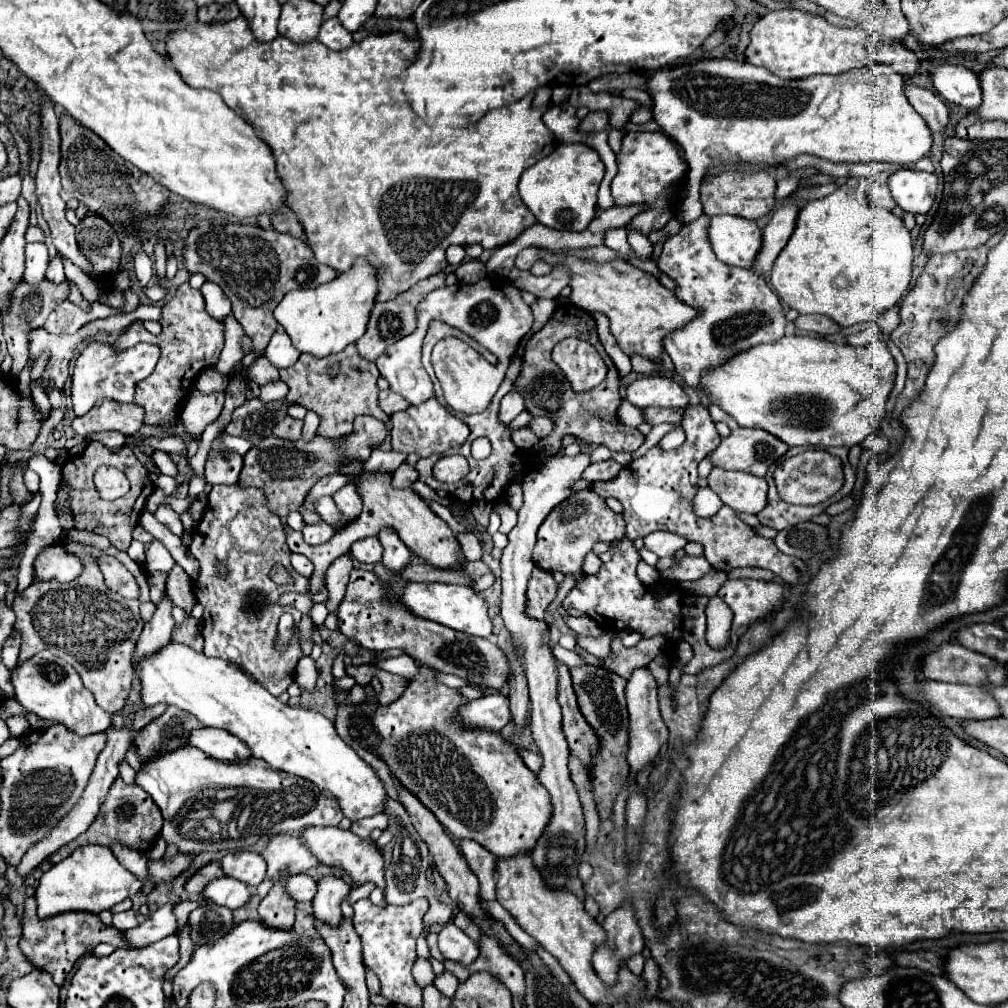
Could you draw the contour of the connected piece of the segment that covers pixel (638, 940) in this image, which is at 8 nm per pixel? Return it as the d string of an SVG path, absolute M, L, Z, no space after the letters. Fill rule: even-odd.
M627 902L619 910L609 914L601 926L607 934L607 940L593 954L593 970L601 978L601 982L611 988L617 980L619 970L631 956L641 954L645 944L633 910Z

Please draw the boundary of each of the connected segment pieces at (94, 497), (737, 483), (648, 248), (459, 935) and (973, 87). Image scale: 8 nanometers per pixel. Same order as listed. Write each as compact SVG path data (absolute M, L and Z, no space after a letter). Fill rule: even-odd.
M89 442L87 448L79 456L73 456L63 466L63 484L57 492L55 507L67 501L71 508L73 508L75 528L77 530L87 530L91 534L105 536L105 538L109 538L111 546L115 546L117 550L127 550L129 544L131 544L131 532L137 526L139 516L145 510L145 500L153 492L153 488L155 486L149 480L147 468L135 458L135 454L133 454L131 448L123 446L121 450L109 452L101 442ZM99 466L115 466L115 468L119 468L129 478L131 490L125 496L121 496L121 498L113 500L113 502L101 500L99 494L97 494L97 490L95 490L95 484L93 484L93 474L95 474L95 470Z
M713 468L709 474L709 488L721 498L723 504L735 512L759 514L767 504L767 480L745 474Z
M629 230L629 246L641 258L649 258L653 252L653 244L643 234L639 234L639 230Z
M445 924L439 932L439 952L443 960L467 966L479 956L477 944L463 930L457 930L455 924Z
M941 64L931 72L931 80L935 90L953 104L959 104L967 110L975 110L981 106L981 82L979 76L973 74L965 66Z

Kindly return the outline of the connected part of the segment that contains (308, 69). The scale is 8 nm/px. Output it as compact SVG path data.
M237 16L231 22L213 22L213 24L197 22L187 30L175 30L175 32L169 34L167 50L169 50L169 56L171 56L171 64L175 66L175 70L183 76L183 80L191 88L207 88L207 90L219 92L223 96L225 104L231 110L239 112L239 116L243 120L247 120L251 126L255 126L255 134L271 148L273 158L275 158L275 170L279 172L279 180L283 182L283 186L289 194L287 206L295 212L299 224L303 226L305 240L307 240L309 248L313 250L317 262L331 266L337 272L343 272L343 270L349 270L349 266L353 264L355 258L363 256L377 268L377 278L379 278L377 302L387 302L387 300L395 298L397 294L415 286L419 280L423 280L431 274L443 272L445 250L451 244L459 244L459 246L481 244L485 250L495 250L503 244L513 242L523 230L537 224L535 216L527 210L527 206L519 198L517 184L519 184L519 178L525 172L525 168L543 160L557 146L555 134L543 122L543 114L549 110L549 106L535 108L533 106L535 94L531 92L531 94L525 94L523 100L515 102L515 106L503 106L503 110L491 110L491 114L485 114L479 122L466 126L467 128L433 128L427 126L411 110L407 98L403 98L403 92L399 88L399 80L403 78L403 70L407 70L407 66L411 66L411 62L415 62L419 50L421 50L419 38L405 38L401 32L381 34L381 36L371 34L363 42L355 42L351 46L351 50L347 48L343 52L329 50L327 46L323 46L317 40L309 42L307 46L295 46L293 42L287 42L287 38L283 38L283 36L277 36L273 42L259 44L253 38L251 28L247 26L245 18Z

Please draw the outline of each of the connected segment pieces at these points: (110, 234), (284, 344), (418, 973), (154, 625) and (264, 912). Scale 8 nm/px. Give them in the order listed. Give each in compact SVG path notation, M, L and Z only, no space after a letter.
M95 212L87 214L77 226L77 242L81 252L93 260L93 268L99 274L117 272L121 260L121 242L107 220Z
M277 330L271 336L269 346L265 348L265 356L281 370L281 368L289 368L297 362L299 350L295 350L295 346L291 344L291 340L287 338L287 334L283 330Z
M419 958L419 960L415 962L415 966L413 966L413 978L415 978L417 986L421 986L421 988L425 988L427 984L433 984L433 978L435 978L435 974L433 974L433 968L431 968L431 964L429 964L427 960Z
M163 596L163 600L157 604L157 612L155 616L151 618L151 622L145 624L139 640L137 640L137 646L135 646L135 652L133 652L133 664L139 664L139 660L143 658L149 658L151 654L159 652L169 640L171 640L171 632L173 632L173 618L171 618L171 600L169 596Z
M281 872L281 876L275 880L275 884L271 886L269 894L261 900L259 904L259 918L273 928L283 928L283 930L291 930L293 928L293 920L295 920L295 900L291 898L291 894L287 894L283 882L285 878L289 878L289 872Z

